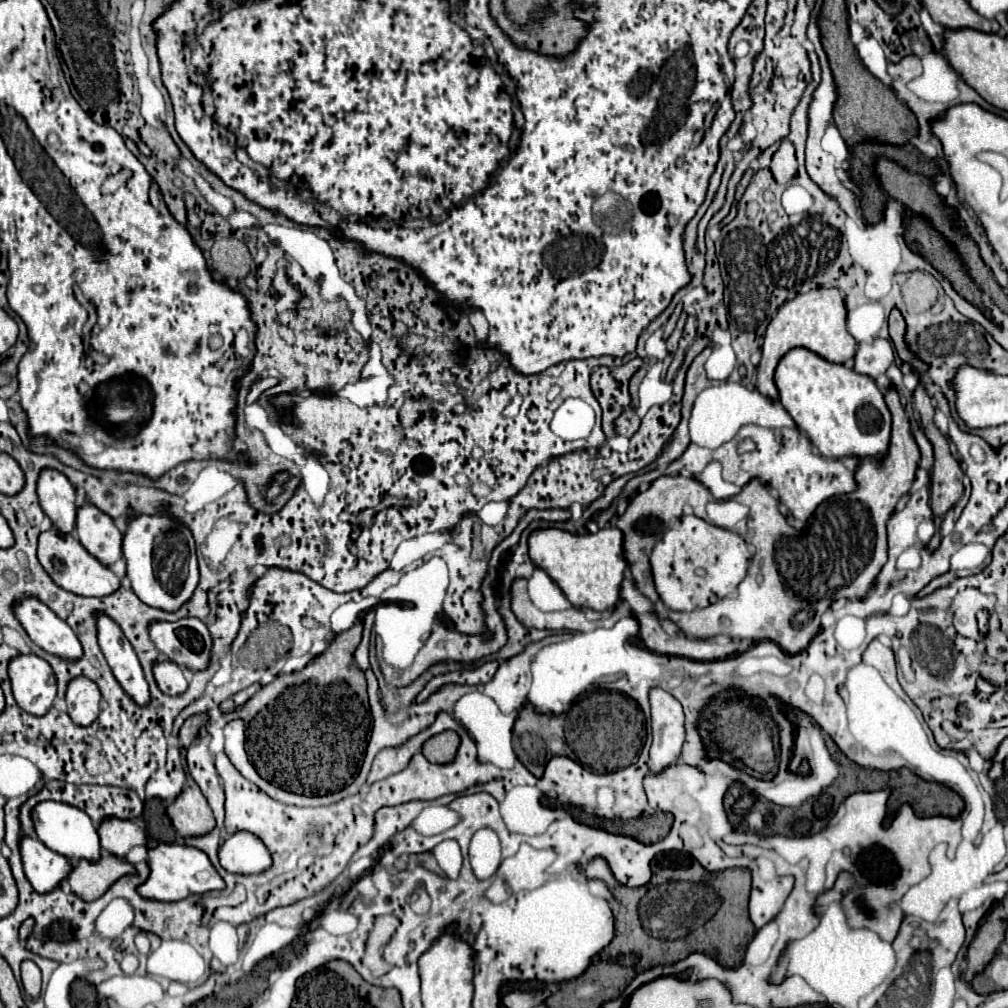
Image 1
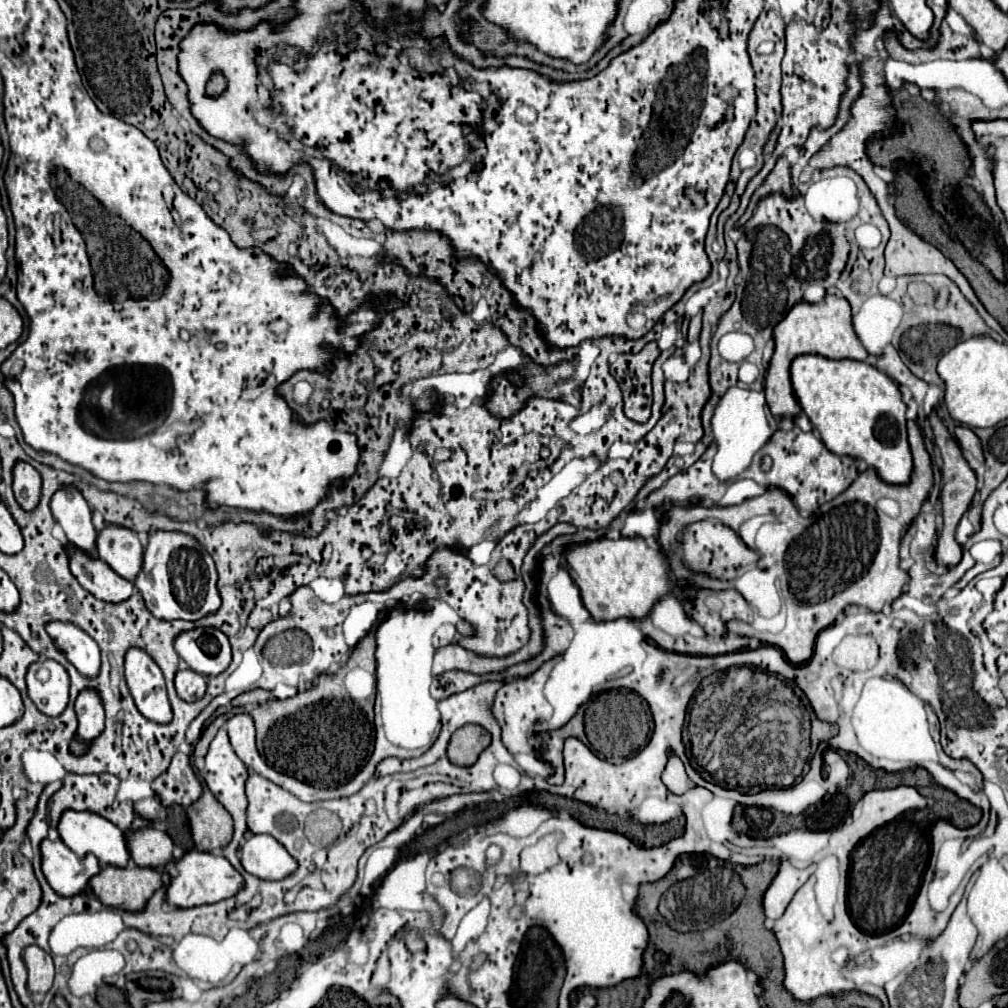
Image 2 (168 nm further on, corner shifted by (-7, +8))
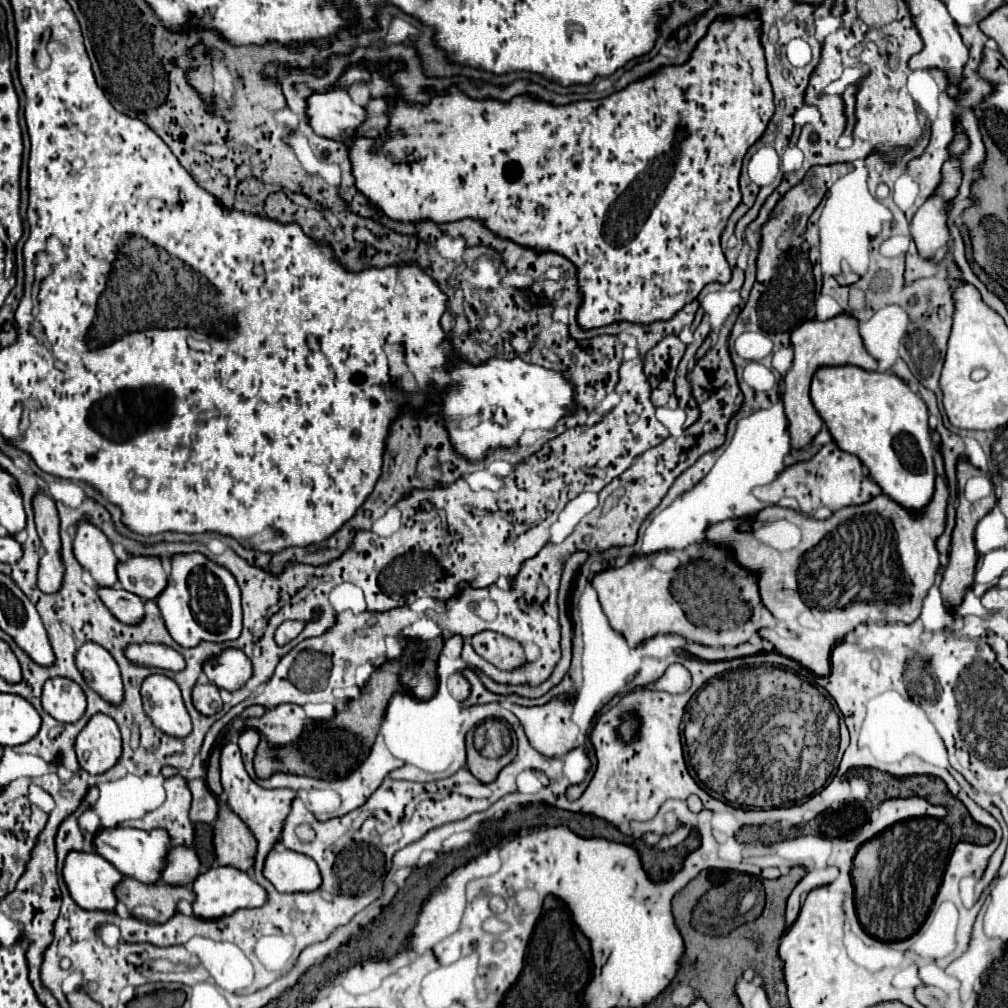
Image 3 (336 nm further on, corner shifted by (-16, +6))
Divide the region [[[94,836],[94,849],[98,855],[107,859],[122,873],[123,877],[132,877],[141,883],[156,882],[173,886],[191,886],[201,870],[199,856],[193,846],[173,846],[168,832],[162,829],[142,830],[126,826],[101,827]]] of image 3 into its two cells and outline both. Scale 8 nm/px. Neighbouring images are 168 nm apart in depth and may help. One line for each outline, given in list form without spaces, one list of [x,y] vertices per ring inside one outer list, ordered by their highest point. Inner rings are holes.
[[[121,825],[107,829],[101,827],[93,836],[96,853],[112,863],[123,877],[132,877],[146,884],[160,882],[160,872],[172,846],[168,832],[162,829],[145,831]]]
[[[171,846],[160,872],[160,882],[173,886],[191,886],[201,870],[199,856],[193,846]]]

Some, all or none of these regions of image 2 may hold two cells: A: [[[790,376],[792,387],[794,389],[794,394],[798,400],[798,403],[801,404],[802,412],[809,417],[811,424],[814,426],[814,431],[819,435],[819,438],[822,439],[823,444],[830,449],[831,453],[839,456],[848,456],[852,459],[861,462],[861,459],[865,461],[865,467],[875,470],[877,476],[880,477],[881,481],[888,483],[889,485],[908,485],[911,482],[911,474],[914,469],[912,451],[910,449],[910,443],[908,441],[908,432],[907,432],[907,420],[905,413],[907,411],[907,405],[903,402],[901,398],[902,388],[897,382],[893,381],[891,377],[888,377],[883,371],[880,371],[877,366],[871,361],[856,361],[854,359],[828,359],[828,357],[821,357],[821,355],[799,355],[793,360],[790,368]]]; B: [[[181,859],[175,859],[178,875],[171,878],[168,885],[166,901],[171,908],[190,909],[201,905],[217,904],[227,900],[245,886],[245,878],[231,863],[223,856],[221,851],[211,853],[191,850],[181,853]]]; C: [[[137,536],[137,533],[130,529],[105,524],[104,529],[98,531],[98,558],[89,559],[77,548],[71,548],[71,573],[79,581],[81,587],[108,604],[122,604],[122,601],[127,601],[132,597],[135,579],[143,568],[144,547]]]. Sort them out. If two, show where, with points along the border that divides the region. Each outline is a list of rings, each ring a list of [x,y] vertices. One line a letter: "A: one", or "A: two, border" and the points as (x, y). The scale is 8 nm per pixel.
A: one
B: one
C: two, border (98, 559), (104, 560), (119, 575), (133, 584)

